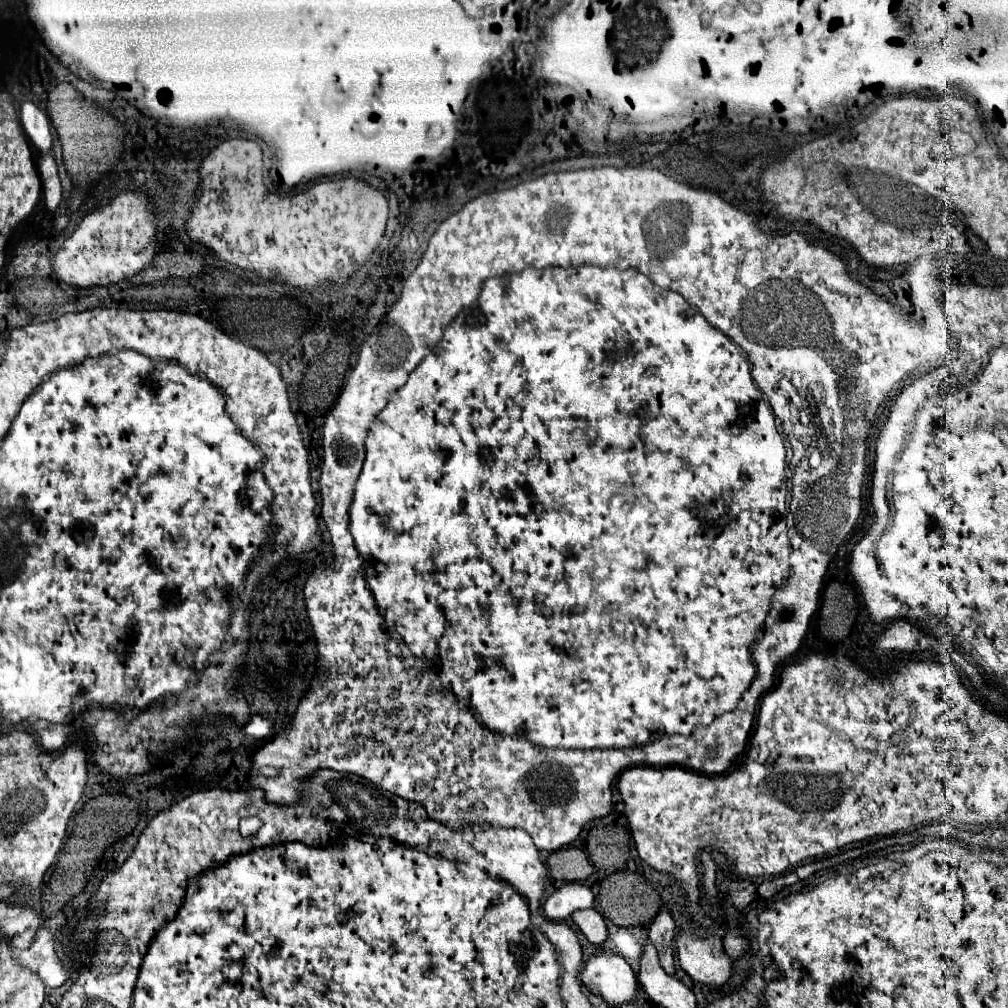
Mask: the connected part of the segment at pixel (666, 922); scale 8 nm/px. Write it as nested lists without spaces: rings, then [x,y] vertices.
[[[663,910],[655,916],[655,922],[649,928],[649,940],[659,952],[661,966],[665,972],[675,974],[675,960],[673,960],[673,936],[675,936],[675,920],[671,910]]]

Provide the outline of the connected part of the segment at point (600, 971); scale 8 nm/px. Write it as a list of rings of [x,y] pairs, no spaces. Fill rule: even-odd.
[[[615,952],[593,954],[583,964],[581,982],[613,1006],[629,1002],[637,994],[637,978],[631,966]]]

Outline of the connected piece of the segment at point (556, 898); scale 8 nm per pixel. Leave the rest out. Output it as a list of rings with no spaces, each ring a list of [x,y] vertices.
[[[567,882],[547,898],[543,910],[549,920],[565,920],[575,910],[591,906],[593,906],[593,892],[579,882]]]

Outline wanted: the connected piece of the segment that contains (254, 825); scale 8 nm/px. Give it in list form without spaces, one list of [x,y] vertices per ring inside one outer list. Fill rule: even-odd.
[[[248,817],[241,819],[239,830],[243,837],[248,837],[259,830],[262,826],[262,821],[258,817]]]

